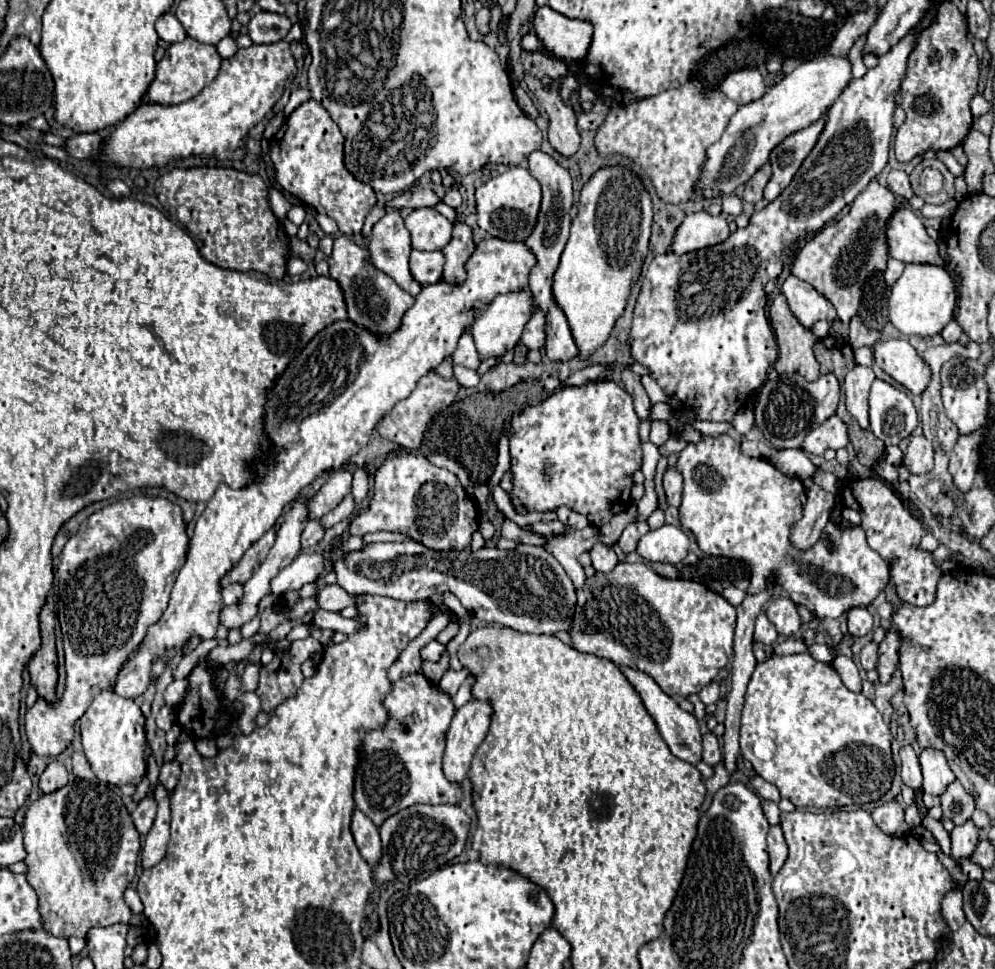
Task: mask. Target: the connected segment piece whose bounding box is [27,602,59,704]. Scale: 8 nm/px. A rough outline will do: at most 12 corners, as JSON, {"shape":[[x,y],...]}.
{"shape":[[41,610],[41,650],[27,670],[31,684],[55,702],[57,648],[55,612]]}

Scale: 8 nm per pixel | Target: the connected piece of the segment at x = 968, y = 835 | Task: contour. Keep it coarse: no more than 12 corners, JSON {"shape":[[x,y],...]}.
{"shape":[[971,820],[951,832],[951,858],[971,858],[977,828]]}

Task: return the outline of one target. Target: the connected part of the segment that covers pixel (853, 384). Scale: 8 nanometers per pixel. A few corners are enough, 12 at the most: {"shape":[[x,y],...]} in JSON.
{"shape":[[855,364],[845,376],[847,410],[869,428],[867,396],[875,374]]}

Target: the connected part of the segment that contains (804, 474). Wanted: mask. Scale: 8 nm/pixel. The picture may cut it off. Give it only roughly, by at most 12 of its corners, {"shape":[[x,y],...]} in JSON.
{"shape":[[775,450],[769,462],[793,478],[809,478],[817,467],[803,450]]}

